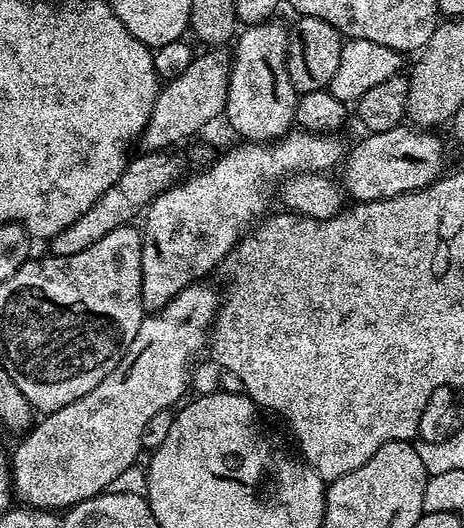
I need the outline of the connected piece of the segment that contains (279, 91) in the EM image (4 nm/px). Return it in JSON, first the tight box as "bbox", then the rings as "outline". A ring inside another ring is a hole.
{"bbox":[224,22,298,142],"outline":[[[265,22],[249,24],[235,37],[236,56],[231,57],[232,74],[224,116],[228,124],[244,142],[271,142],[280,140],[293,131],[296,124],[298,93],[288,73],[287,27]]]}

